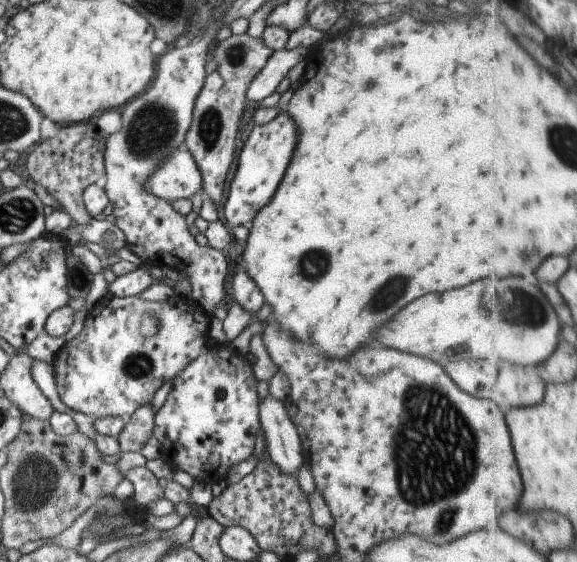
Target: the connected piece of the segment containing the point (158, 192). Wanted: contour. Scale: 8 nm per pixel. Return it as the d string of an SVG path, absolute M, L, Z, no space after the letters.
M179 148L158 166L145 188L156 197L169 202L190 200L202 191L203 179L192 154L188 149Z

